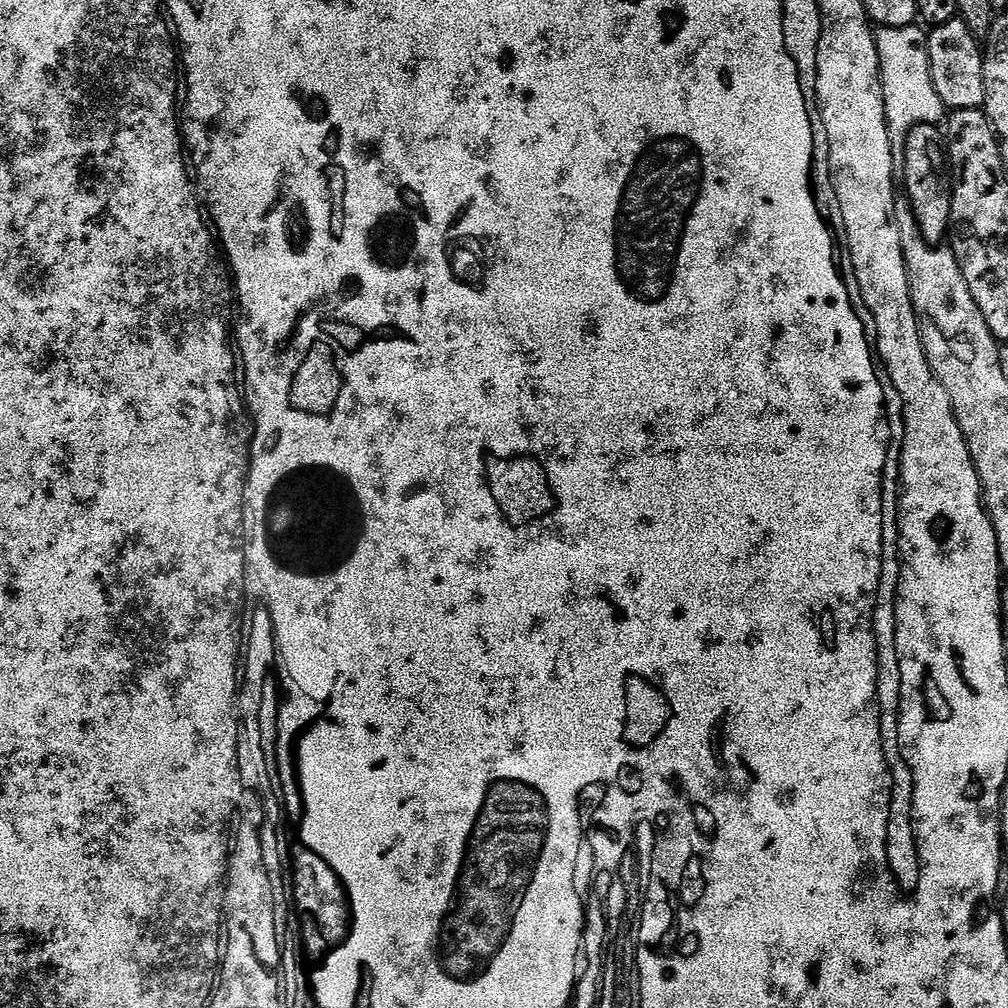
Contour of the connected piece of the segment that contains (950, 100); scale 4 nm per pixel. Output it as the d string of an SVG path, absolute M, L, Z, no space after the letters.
M953 18L945 24L935 25L928 32L928 57L930 74L938 98L942 98L945 109L970 110L983 109L986 98L984 81L984 53L981 41L967 28L963 20Z

